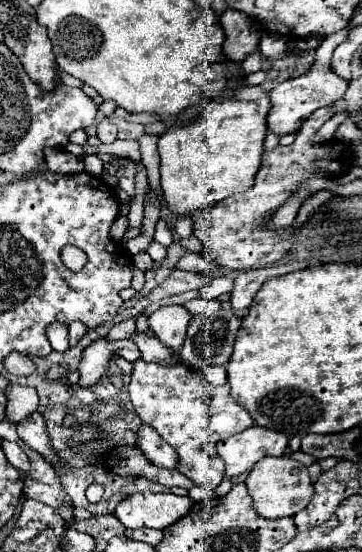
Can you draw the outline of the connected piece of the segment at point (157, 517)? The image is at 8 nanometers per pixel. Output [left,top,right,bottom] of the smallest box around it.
[114,492,192,528]

